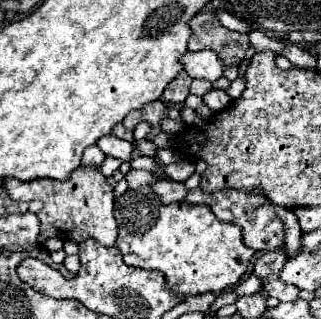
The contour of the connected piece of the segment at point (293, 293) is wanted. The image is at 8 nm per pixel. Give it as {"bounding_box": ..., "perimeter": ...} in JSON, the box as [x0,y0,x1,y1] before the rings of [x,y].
{"bounding_box":[253,251,299,301],"perimeter":[[[270,251],[255,259],[253,273],[263,283],[263,289],[269,297],[275,297],[279,301],[295,301],[299,299],[299,289],[293,285],[287,285],[279,279],[279,271],[287,263],[287,257],[283,251]]]}

